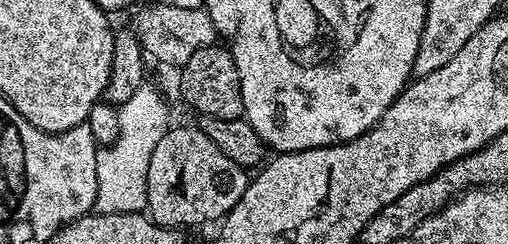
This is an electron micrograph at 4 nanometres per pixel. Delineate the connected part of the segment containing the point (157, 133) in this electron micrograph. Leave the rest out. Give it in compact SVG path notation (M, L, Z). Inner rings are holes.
M145 82L125 104L119 105L118 112L120 117L116 120L117 132L112 145L101 147L96 153L98 188L94 208L102 214L143 213L148 207L150 154L154 154L154 146L162 142L170 127L168 104L158 89Z

